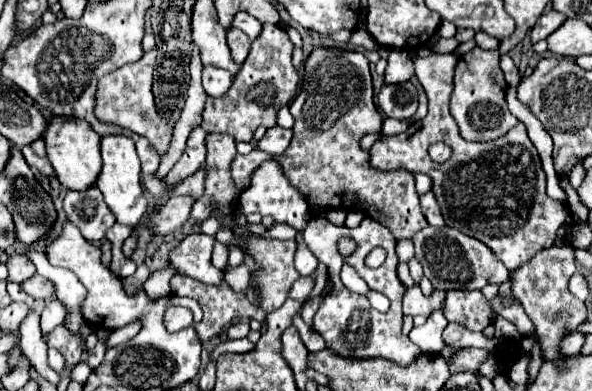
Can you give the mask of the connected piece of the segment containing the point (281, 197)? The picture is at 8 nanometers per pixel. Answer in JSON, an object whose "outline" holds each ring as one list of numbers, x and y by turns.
{"outline":[[265,161,259,169,253,171,251,187,247,187,241,193,235,213,241,213,241,215,261,213,263,217,271,215,277,223,287,223,296,230,304,230,309,222,309,219,307,219,309,217,309,209,307,209,305,198,285,179,285,175,283,175,283,171,281,171,277,161]]}

